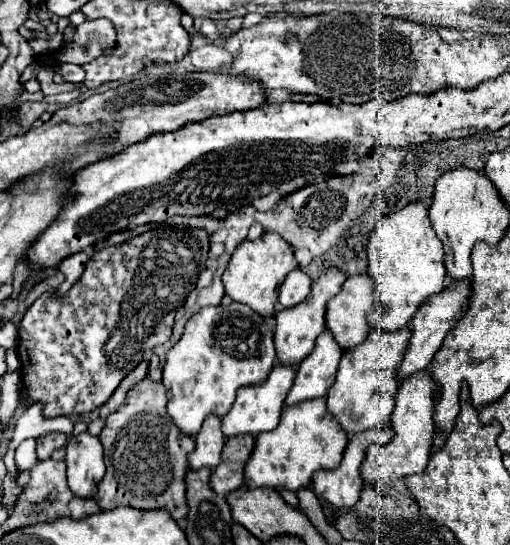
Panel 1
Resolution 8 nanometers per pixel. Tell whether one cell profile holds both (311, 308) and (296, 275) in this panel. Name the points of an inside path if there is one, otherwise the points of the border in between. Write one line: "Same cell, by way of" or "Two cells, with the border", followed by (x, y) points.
Two cells, with the border (279, 307), (288, 308), (303, 303), (308, 298), (308, 295), (311, 293), (313, 282)

